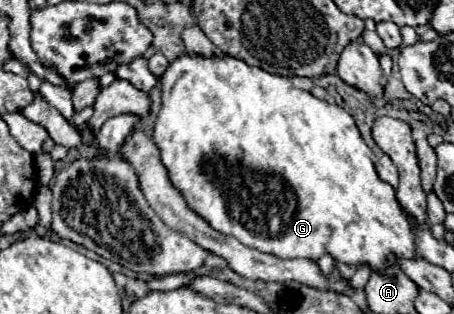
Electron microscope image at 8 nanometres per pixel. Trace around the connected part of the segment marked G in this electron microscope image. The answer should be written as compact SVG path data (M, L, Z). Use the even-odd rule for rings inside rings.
M189 54L189 60L173 60L167 70L161 74L161 110L157 114L155 120L155 130L153 130L153 142L157 144L159 152L161 152L161 162L169 172L169 180L171 184L185 196L185 200L189 202L189 206L201 216L205 218L217 232L229 234L233 238L237 238L241 244L261 250L261 252L269 252L275 254L279 258L309 258L309 260L319 260L323 254L331 254L335 256L335 260L345 262L345 264L369 264L373 270L383 268L383 266L391 266L393 264L393 254L397 258L415 258L415 246L413 246L413 232L411 232L411 224L413 220L401 210L397 198L395 198L395 190L381 182L375 166L373 166L373 152L371 148L365 144L365 140L361 138L361 132L357 130L357 124L353 120L353 116L347 110L341 110L341 106L337 104L329 104L327 100L319 100L315 98L311 92L299 90L293 86L293 82L285 76L275 76L269 74L261 68L249 66L247 62L243 62L241 58L233 58L227 54L221 56L201 56L201 54ZM219 156L225 162L229 162L229 166L241 166L241 170L251 170L253 172L253 184L251 184L251 202L245 200L237 200L237 208L227 208L227 200L229 200L229 190L221 190L217 178L213 178L213 158ZM247 204L255 206L255 220L253 224L245 224L247 218Z

